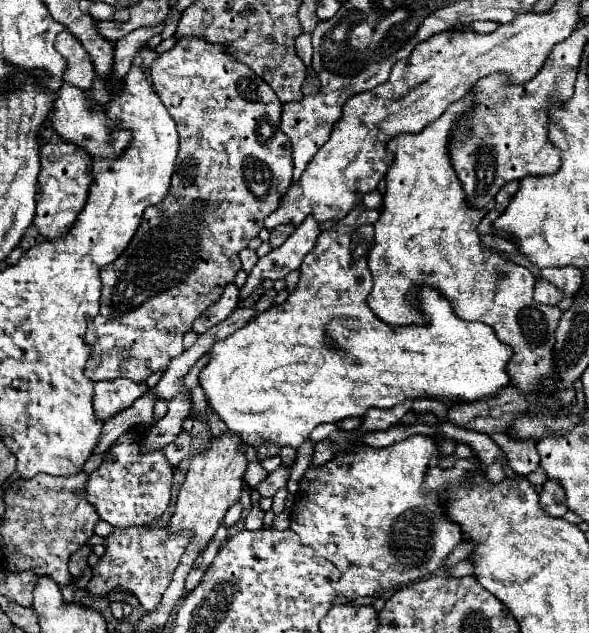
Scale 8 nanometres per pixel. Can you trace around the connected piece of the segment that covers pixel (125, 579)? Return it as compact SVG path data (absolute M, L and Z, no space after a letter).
M151 526L151 528L115 528L111 536L107 536L107 552L101 556L101 562L97 566L93 566L93 576L89 580L89 590L93 594L109 594L113 588L119 588L119 590L131 590L141 606L145 610L155 610L161 602L161 596L167 588L167 584L171 582L171 576L179 564L179 558L181 554L185 552L187 544L189 544L189 538L187 532L185 534L169 534L165 528L157 528L157 526Z

